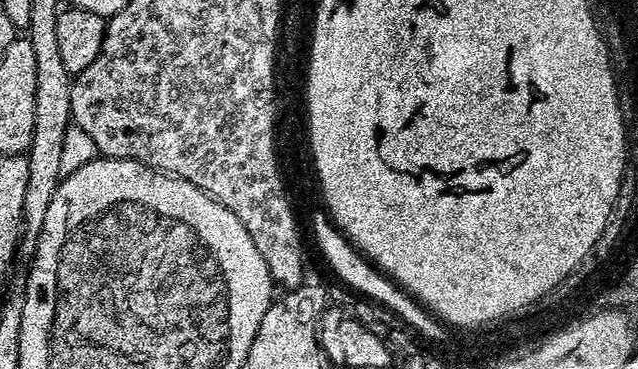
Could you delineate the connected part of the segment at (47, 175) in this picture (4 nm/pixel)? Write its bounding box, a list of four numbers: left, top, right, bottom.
[17,23,72,262]

